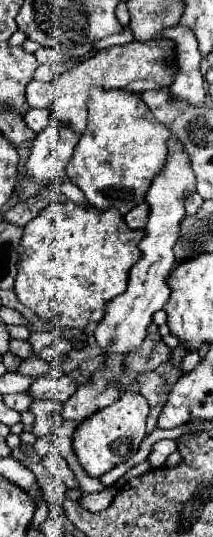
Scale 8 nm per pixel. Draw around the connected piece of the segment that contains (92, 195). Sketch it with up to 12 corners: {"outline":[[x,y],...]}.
{"outline":[[93,89],[67,167],[127,215],[167,157],[141,95]]}

